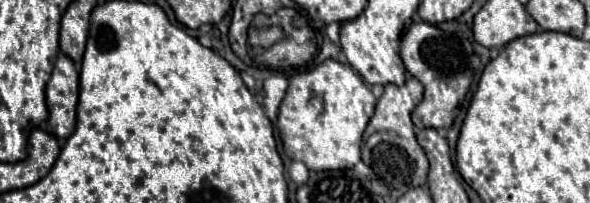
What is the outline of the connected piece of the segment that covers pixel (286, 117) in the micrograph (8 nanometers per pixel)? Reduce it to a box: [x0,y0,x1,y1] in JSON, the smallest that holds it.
[277,60,377,172]

